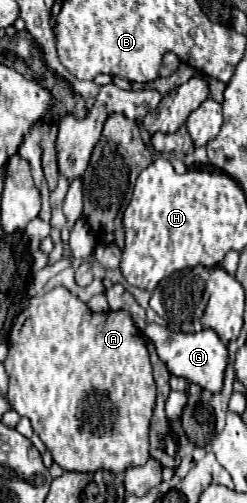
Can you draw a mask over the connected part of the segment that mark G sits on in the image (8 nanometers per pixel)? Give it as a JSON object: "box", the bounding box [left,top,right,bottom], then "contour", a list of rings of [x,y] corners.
{"box":[145,323,227,393],"contour":[[[149,323],[145,327],[145,337],[155,345],[159,359],[167,365],[169,373],[175,377],[183,377],[189,383],[195,383],[209,393],[217,393],[223,387],[223,373],[227,365],[227,347],[219,341],[213,329],[203,329],[199,333],[175,333],[157,323]]]}

